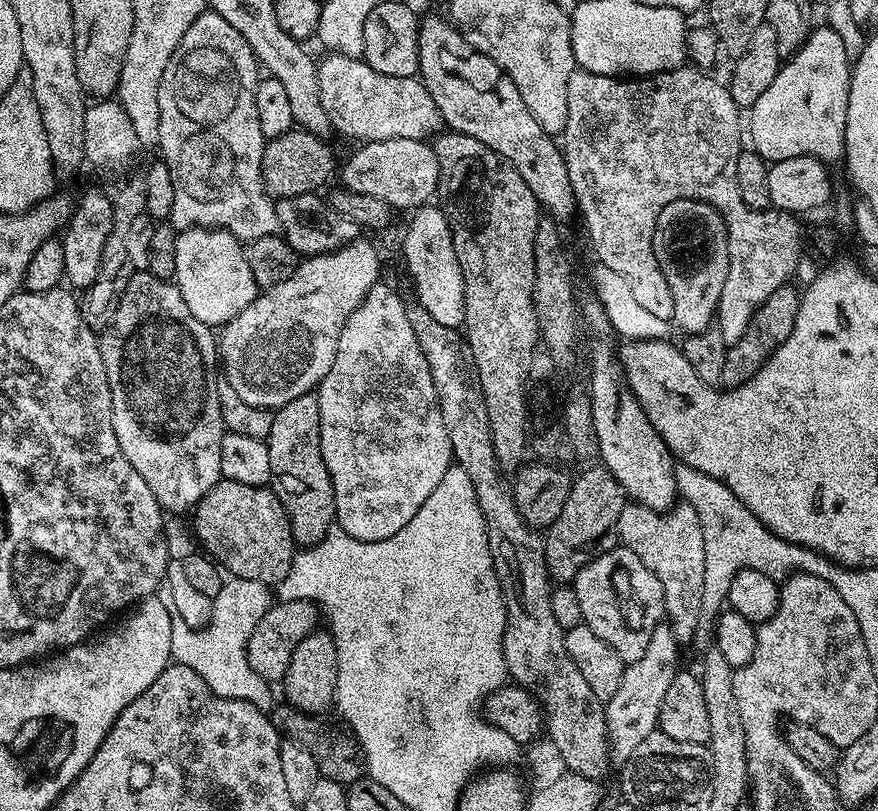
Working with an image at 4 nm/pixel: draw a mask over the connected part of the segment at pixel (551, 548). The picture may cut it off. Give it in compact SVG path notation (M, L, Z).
M603 466L585 468L588 469L580 477L577 475L573 479L570 494L566 498L566 506L562 506L562 514L558 514L556 521L546 529L542 536L548 574L556 582L575 581L578 570L582 570L582 566L586 566L594 558L606 554L618 544L616 527L618 526L618 514L622 514L626 503L624 491L620 488L619 482L609 474L607 468Z

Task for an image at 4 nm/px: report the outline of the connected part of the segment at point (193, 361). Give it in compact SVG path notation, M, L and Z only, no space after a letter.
M147 270L133 271L132 277L128 279L126 290L118 302L118 310L114 314L111 324L104 329L99 337L100 353L102 354L102 366L106 366L106 378L110 382L112 391L112 421L114 422L114 438L118 438L118 446L122 446L122 454L138 474L142 474L146 486L150 486L150 494L161 506L165 513L184 512L195 509L199 500L206 495L215 484L222 479L222 438L225 434L224 423L222 422L222 406L218 402L218 340L213 329L207 324L198 322L194 314L190 314L190 309L186 307L186 302L182 299L182 294L178 286L172 280L158 278Z

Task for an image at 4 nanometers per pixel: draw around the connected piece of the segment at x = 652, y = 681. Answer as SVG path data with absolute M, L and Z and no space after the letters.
M661 622L650 634L650 642L642 658L625 667L622 682L618 682L618 691L614 693L614 698L606 701L604 710L610 756L613 761L628 760L630 754L638 750L638 742L646 742L646 738L650 738L650 734L657 731L658 710L662 706L662 697L681 667L680 652L681 647L674 638L672 628L666 622Z

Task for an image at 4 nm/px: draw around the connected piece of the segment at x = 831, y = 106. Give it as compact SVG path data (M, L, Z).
M813 27L806 42L781 63L774 82L750 110L751 151L775 162L791 156L815 156L817 161L839 161L844 155L846 106L850 102L852 64L842 38L833 28Z

